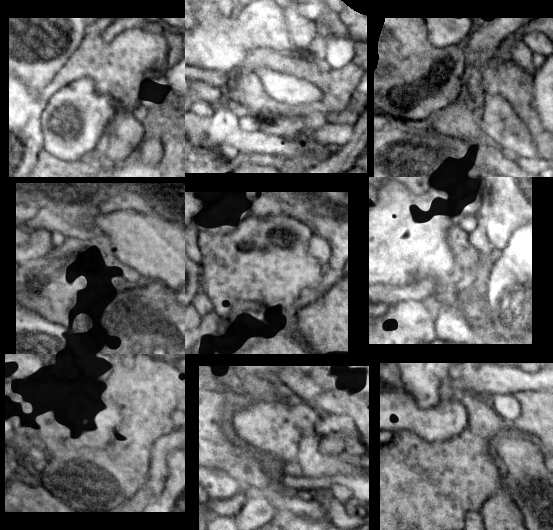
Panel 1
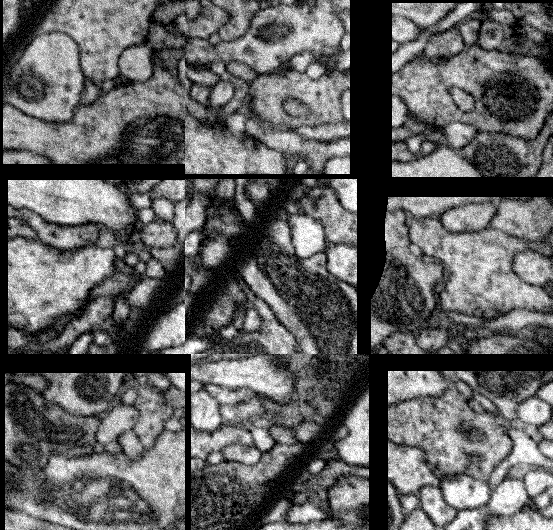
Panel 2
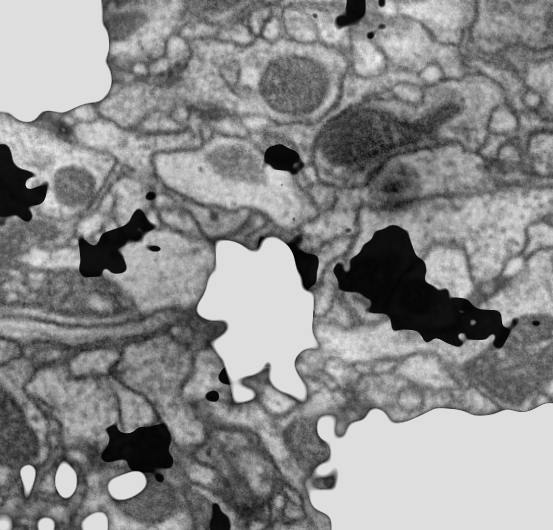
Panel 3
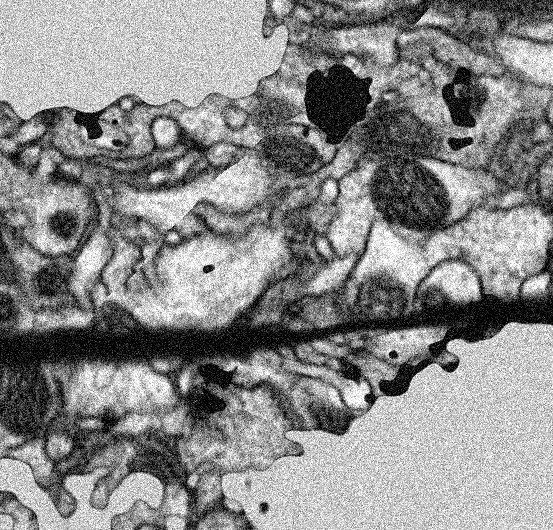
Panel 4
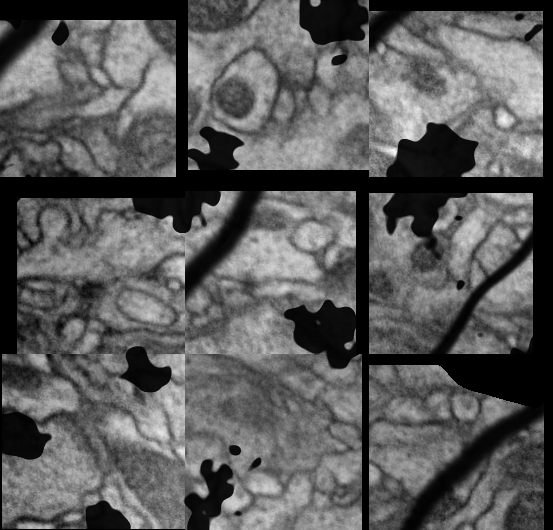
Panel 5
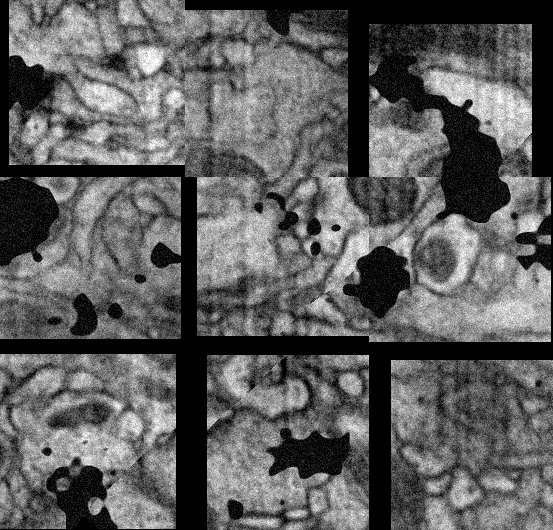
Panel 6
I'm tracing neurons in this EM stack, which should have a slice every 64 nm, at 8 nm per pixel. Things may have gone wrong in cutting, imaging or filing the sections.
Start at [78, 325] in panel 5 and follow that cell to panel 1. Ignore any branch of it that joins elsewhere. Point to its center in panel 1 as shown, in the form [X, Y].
[211, 132]

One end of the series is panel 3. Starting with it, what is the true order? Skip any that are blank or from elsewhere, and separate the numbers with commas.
3, 2, 4, 5, 6, 1

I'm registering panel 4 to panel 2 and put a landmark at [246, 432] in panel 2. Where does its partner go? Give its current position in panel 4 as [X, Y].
[423, 70]

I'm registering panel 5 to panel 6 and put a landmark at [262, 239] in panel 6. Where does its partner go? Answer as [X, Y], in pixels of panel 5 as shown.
[47, 62]

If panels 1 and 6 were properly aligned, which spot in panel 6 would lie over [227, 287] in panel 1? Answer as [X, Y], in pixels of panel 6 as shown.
[40, 462]

